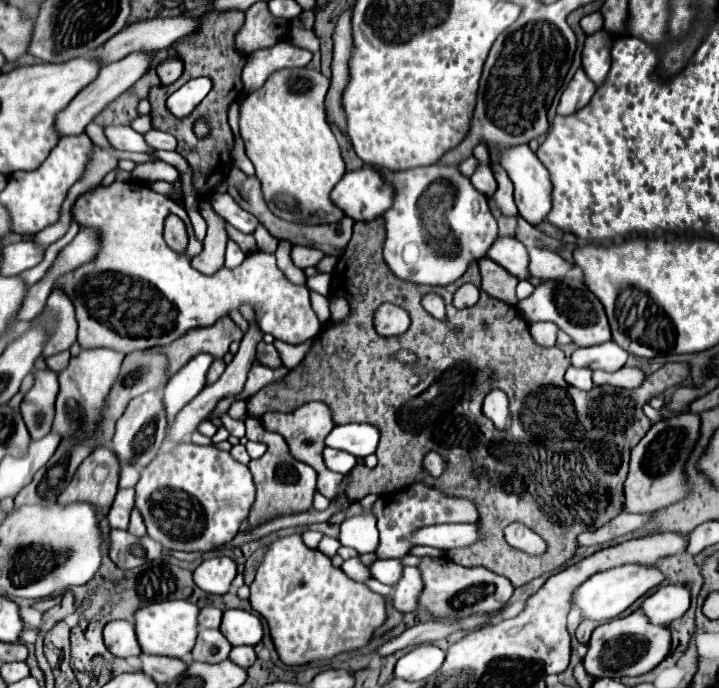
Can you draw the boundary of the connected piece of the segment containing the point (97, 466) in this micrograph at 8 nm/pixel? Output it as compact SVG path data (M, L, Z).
M96 447L80 465L70 485L60 493L58 503L70 505L76 501L88 501L104 511L110 511L114 495L118 491L120 463L116 455L106 447Z

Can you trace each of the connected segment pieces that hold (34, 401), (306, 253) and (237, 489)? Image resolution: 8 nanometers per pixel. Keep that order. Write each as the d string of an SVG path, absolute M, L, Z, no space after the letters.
M50 369L34 371L34 385L20 403L20 413L32 439L40 439L50 433L56 395L58 395L58 373Z
M292 247L290 257L296 267L306 269L306 267L314 267L324 257L324 253L318 253L316 249L308 249L308 247Z
M174 445L172 449L160 451L158 457L140 471L138 479L138 511L144 519L148 537L160 541L162 547L186 553L206 553L220 545L230 543L238 531L242 521L248 517L250 507L254 503L254 481L252 473L246 465L232 459L230 453L220 451L214 445Z

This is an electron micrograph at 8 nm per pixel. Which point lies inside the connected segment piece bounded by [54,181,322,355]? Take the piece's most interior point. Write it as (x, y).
(138, 293)

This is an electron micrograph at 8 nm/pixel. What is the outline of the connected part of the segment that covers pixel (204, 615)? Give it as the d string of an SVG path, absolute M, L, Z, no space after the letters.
M204 607L198 615L198 625L206 627L206 629L218 629L220 627L220 619L222 619L222 611L216 607Z

